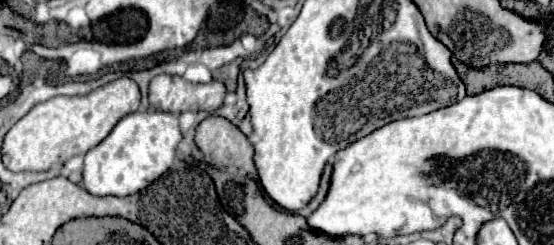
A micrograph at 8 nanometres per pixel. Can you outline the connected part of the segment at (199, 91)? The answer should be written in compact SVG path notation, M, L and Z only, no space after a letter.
M160 74L154 76L148 86L148 102L156 110L180 114L186 110L216 110L226 96L226 88L220 80L208 84L192 84L180 76Z

